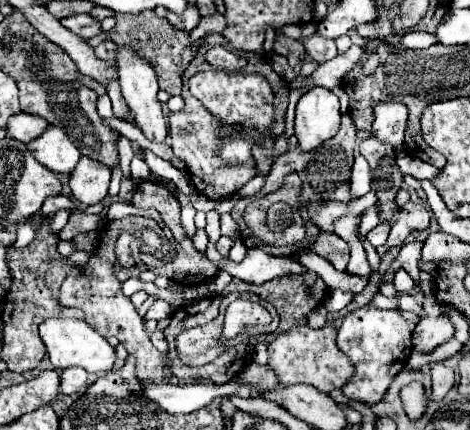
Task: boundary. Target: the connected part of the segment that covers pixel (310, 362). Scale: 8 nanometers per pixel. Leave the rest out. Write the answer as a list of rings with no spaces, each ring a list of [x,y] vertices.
[[[307,325],[293,327],[293,329],[277,335],[269,343],[267,365],[275,371],[281,385],[307,383],[323,393],[329,393],[331,389],[343,387],[353,375],[353,365],[351,365],[349,357],[345,357],[345,353],[341,353],[337,349],[335,337],[337,337],[337,331],[331,325],[325,325],[321,329],[311,329]]]

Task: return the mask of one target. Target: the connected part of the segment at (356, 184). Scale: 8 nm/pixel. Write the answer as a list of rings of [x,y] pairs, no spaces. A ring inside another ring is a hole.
[[[357,155],[355,165],[353,165],[353,173],[351,173],[351,193],[355,197],[363,197],[371,189],[371,173],[369,171],[371,169],[367,165],[367,159]]]

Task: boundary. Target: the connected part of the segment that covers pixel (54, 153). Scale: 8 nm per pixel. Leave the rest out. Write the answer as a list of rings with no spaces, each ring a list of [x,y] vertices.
[[[53,125],[47,127],[47,131],[41,137],[27,143],[27,149],[31,149],[33,157],[41,165],[51,169],[53,173],[63,175],[71,175],[81,157],[79,149],[67,139],[67,135]]]

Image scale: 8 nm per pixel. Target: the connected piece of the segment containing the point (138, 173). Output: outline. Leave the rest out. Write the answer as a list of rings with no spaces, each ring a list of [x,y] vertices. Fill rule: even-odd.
[[[134,156],[130,164],[131,177],[135,183],[147,181],[151,177],[150,169],[142,158]]]

